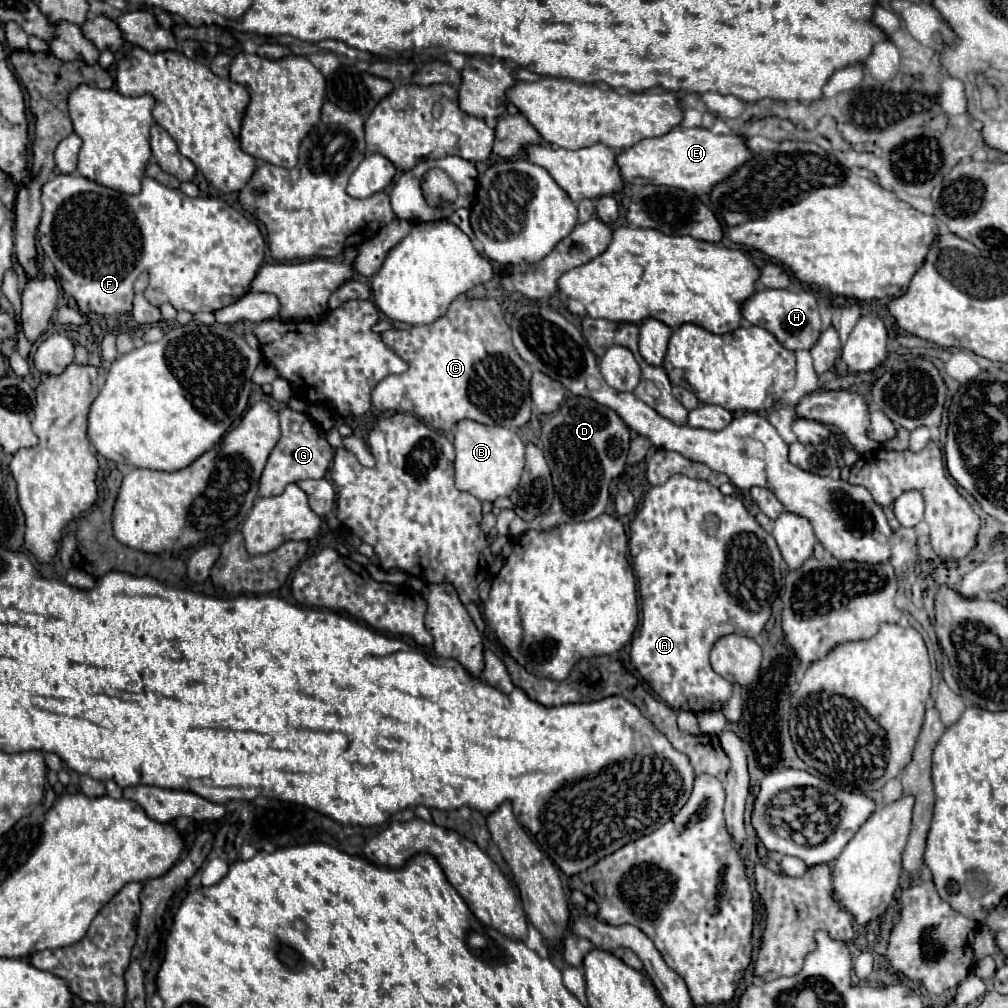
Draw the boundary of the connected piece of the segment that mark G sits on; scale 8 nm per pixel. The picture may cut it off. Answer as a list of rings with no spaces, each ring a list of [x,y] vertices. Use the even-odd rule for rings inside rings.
[[[290,408],[280,410],[280,428],[282,428],[282,436],[274,446],[274,450],[270,452],[270,458],[260,478],[260,490],[258,490],[260,496],[280,494],[286,484],[298,482],[302,478],[324,478],[334,458],[334,448],[328,444],[326,434],[304,412],[296,412]]]

